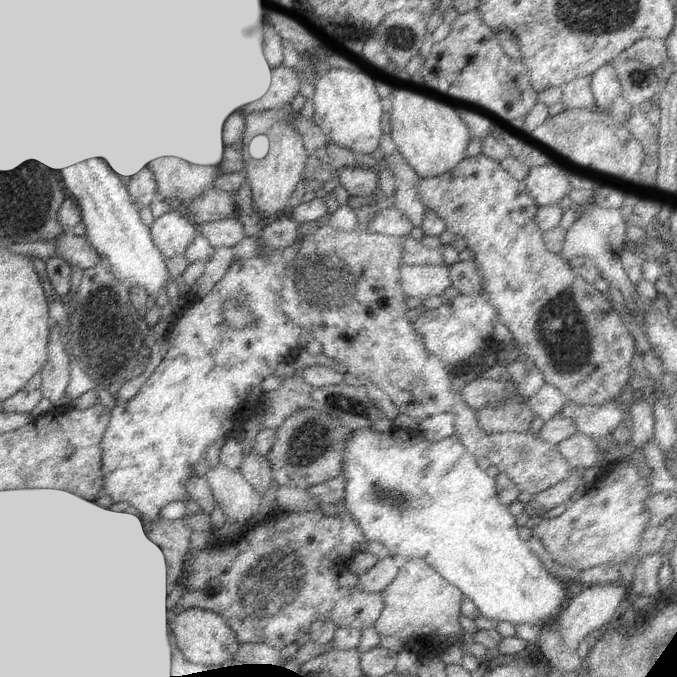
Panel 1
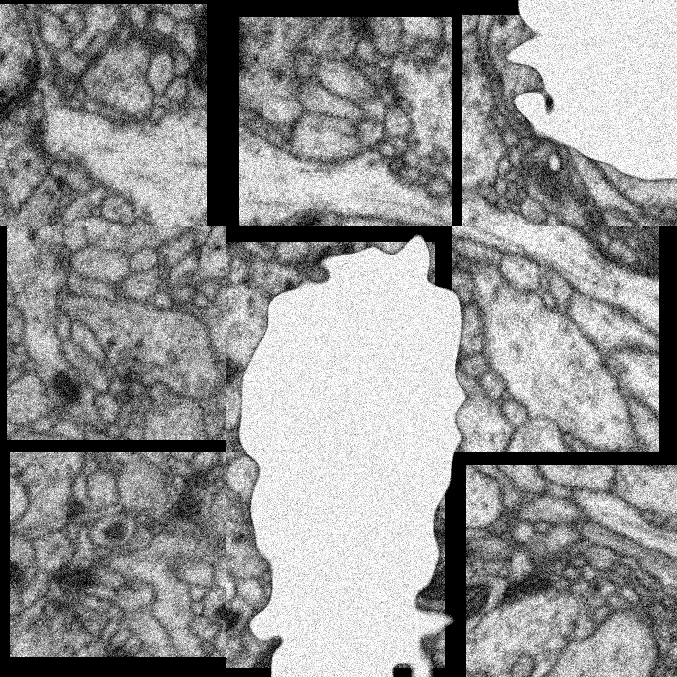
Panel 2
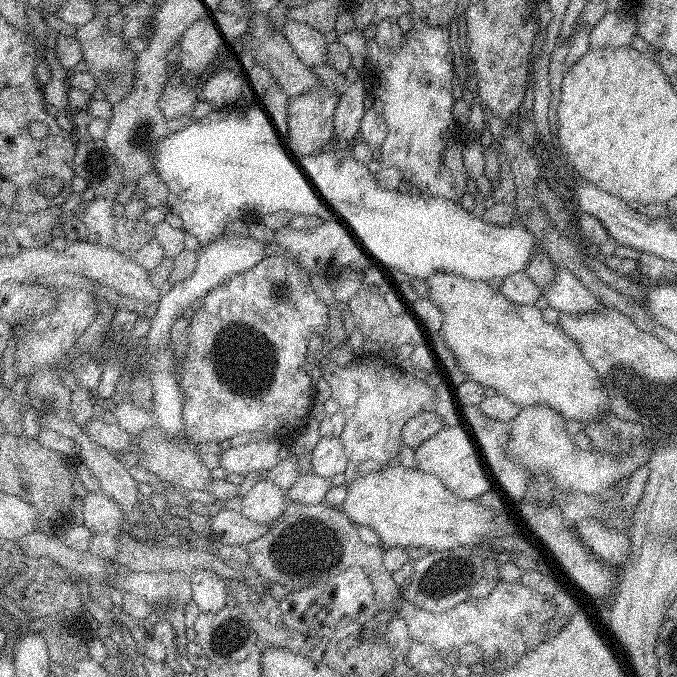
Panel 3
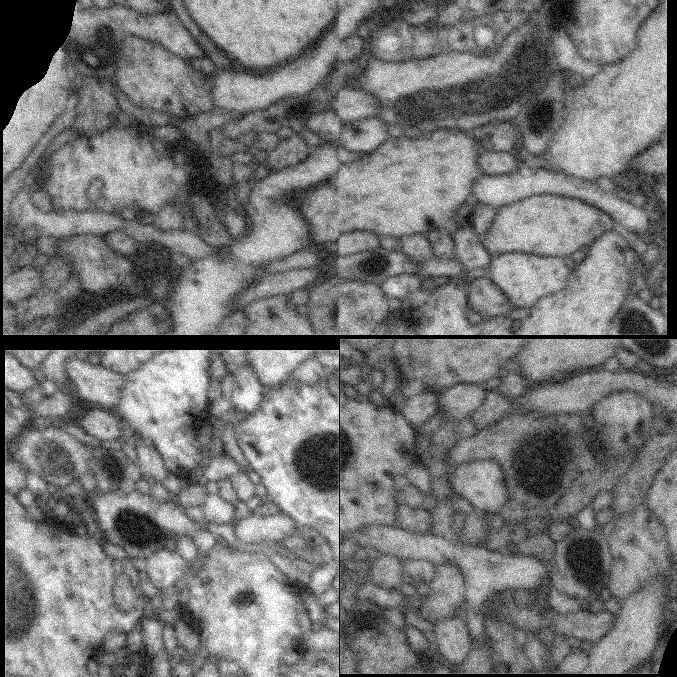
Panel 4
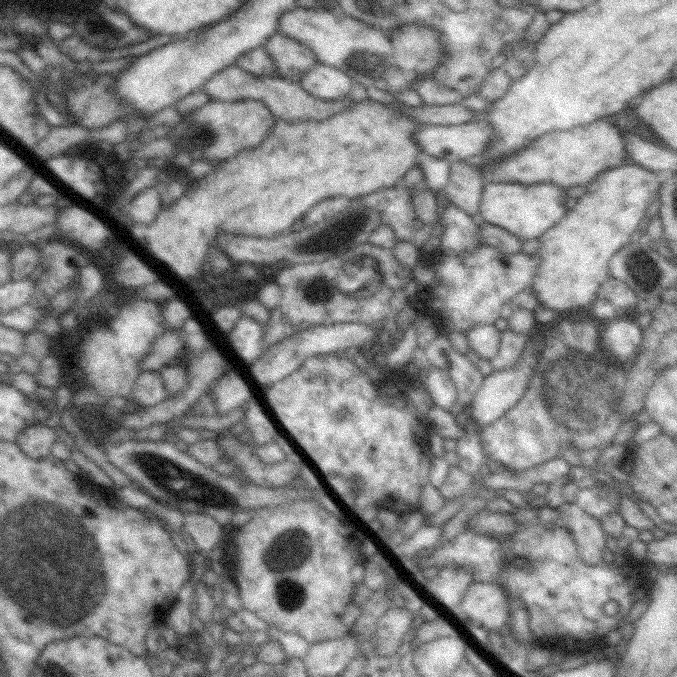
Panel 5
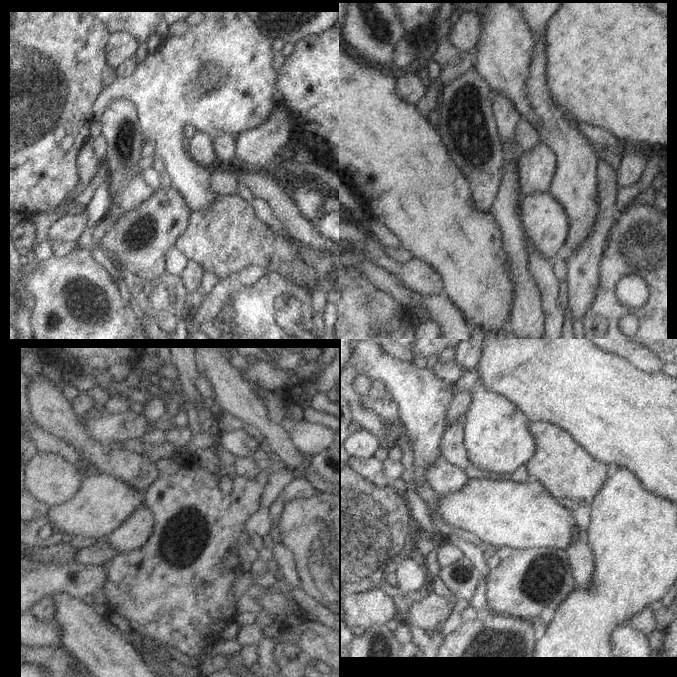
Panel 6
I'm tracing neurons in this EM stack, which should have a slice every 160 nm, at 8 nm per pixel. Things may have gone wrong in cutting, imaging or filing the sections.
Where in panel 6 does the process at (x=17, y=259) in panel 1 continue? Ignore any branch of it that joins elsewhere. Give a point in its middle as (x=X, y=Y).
(x=608, y=58)

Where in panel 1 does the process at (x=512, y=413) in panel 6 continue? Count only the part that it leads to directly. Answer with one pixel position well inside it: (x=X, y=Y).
(x=346, y=105)

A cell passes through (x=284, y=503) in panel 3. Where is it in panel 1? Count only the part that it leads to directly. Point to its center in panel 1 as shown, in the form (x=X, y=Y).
(x=547, y=186)

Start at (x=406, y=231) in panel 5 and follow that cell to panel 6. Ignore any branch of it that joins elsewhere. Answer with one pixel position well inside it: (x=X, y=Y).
(x=433, y=341)

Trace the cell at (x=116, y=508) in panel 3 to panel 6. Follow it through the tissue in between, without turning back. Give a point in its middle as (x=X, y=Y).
(x=132, y=535)

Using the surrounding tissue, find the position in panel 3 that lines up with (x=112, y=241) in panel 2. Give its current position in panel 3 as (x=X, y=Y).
(x=121, y=241)

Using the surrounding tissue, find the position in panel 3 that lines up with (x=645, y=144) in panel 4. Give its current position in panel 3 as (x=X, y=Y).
(x=608, y=553)

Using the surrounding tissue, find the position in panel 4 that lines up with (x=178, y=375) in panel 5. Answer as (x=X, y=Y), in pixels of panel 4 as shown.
(x=150, y=414)

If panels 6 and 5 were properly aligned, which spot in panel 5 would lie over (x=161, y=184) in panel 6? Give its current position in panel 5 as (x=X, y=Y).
(x=189, y=435)

